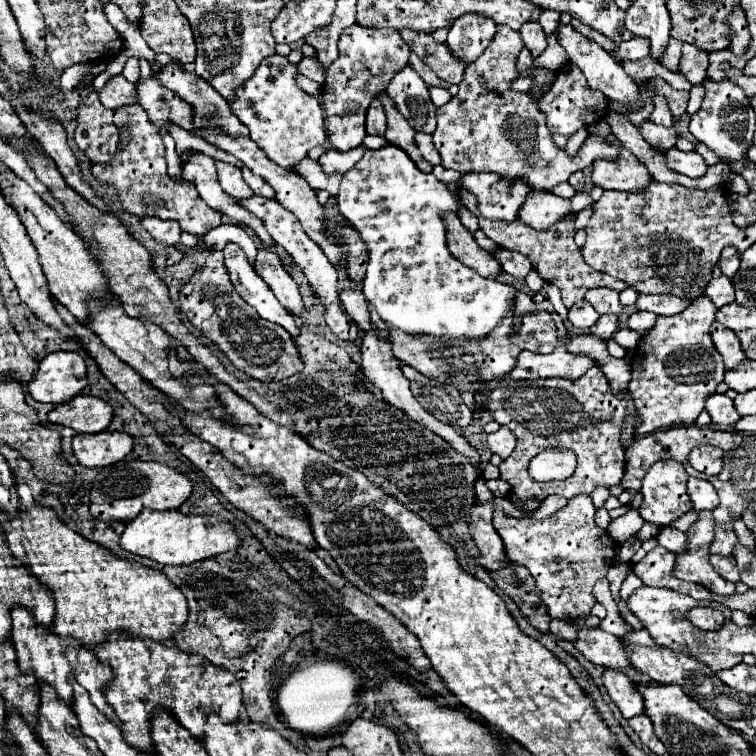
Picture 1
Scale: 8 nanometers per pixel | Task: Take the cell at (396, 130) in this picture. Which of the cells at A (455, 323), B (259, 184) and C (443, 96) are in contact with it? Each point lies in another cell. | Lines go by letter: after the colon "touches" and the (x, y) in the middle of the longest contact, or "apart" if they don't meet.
A: touches (410, 158)
B: apart
C: apart

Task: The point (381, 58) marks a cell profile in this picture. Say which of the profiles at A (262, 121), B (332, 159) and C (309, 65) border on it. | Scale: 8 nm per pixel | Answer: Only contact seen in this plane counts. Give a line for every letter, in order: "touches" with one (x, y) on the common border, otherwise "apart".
A: touches (325, 119)
B: touches (341, 150)
C: touches (324, 78)

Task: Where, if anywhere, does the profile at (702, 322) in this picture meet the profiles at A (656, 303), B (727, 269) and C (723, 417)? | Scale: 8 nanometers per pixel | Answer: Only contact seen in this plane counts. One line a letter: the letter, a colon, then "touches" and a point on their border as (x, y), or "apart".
A: touches (677, 312)
B: apart
C: touches (706, 399)

